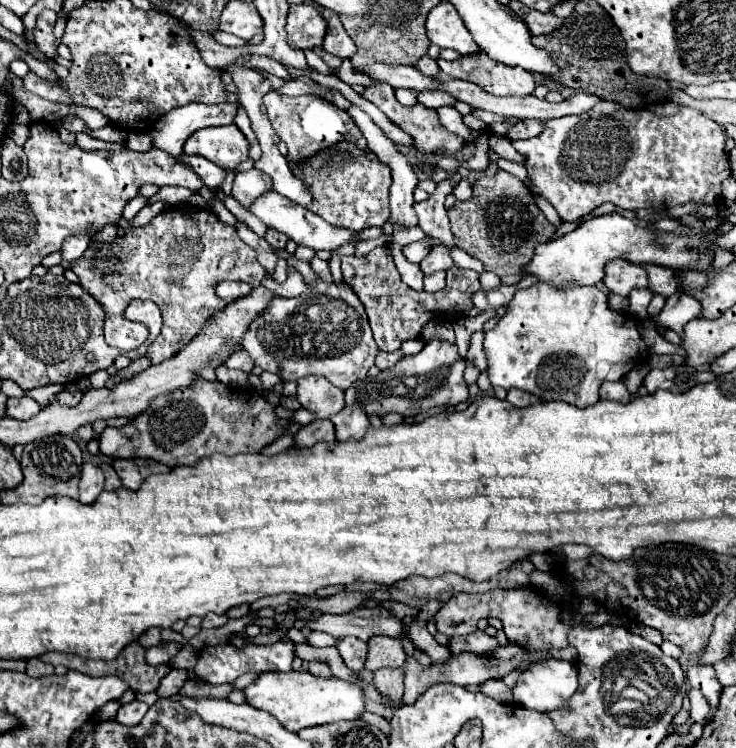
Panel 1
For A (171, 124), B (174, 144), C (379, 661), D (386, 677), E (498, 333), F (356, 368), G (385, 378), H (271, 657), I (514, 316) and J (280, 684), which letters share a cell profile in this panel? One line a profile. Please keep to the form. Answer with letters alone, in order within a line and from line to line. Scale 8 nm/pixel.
A B
C
D
E I
F
G
H
J

